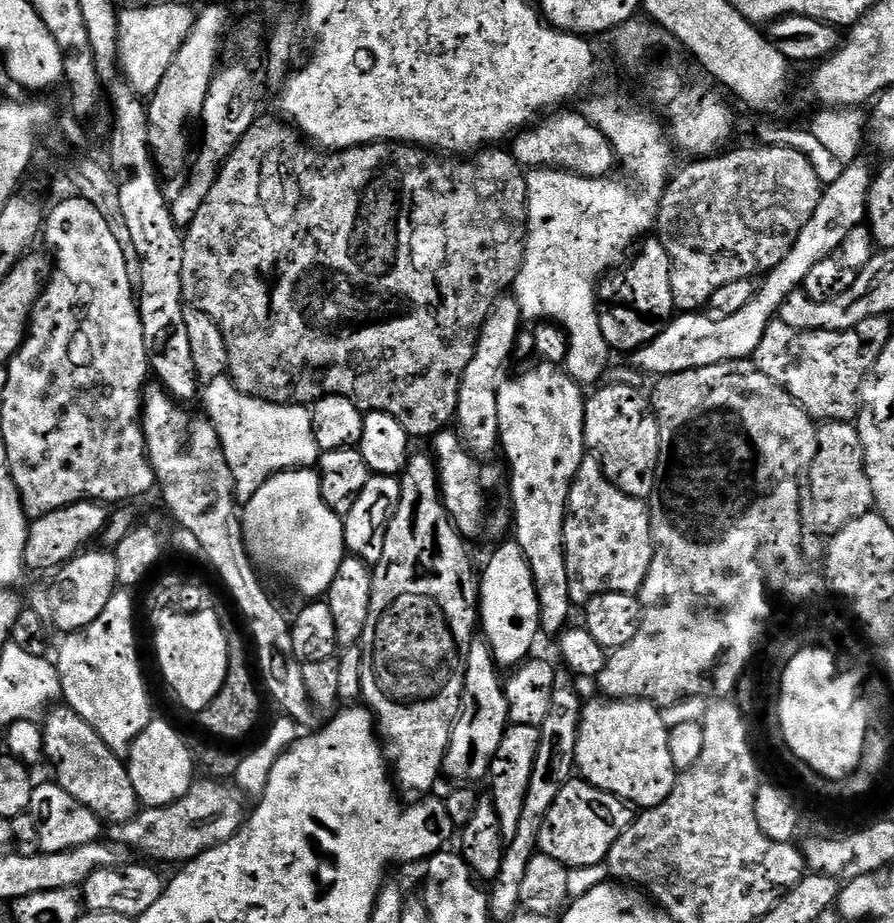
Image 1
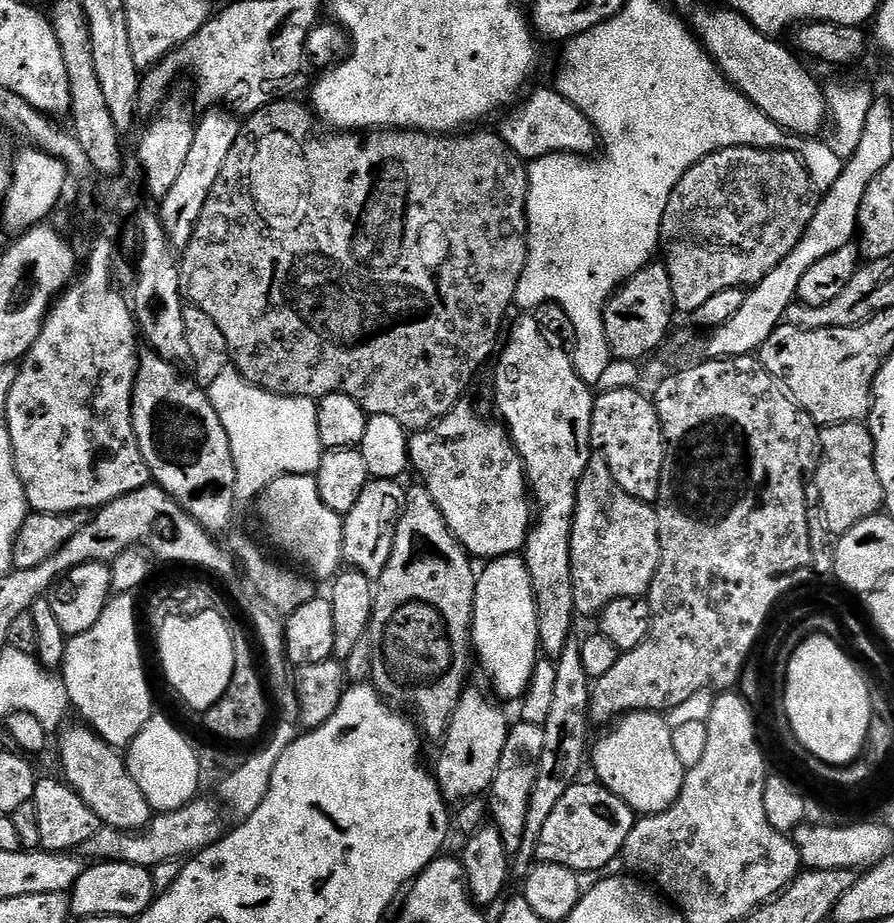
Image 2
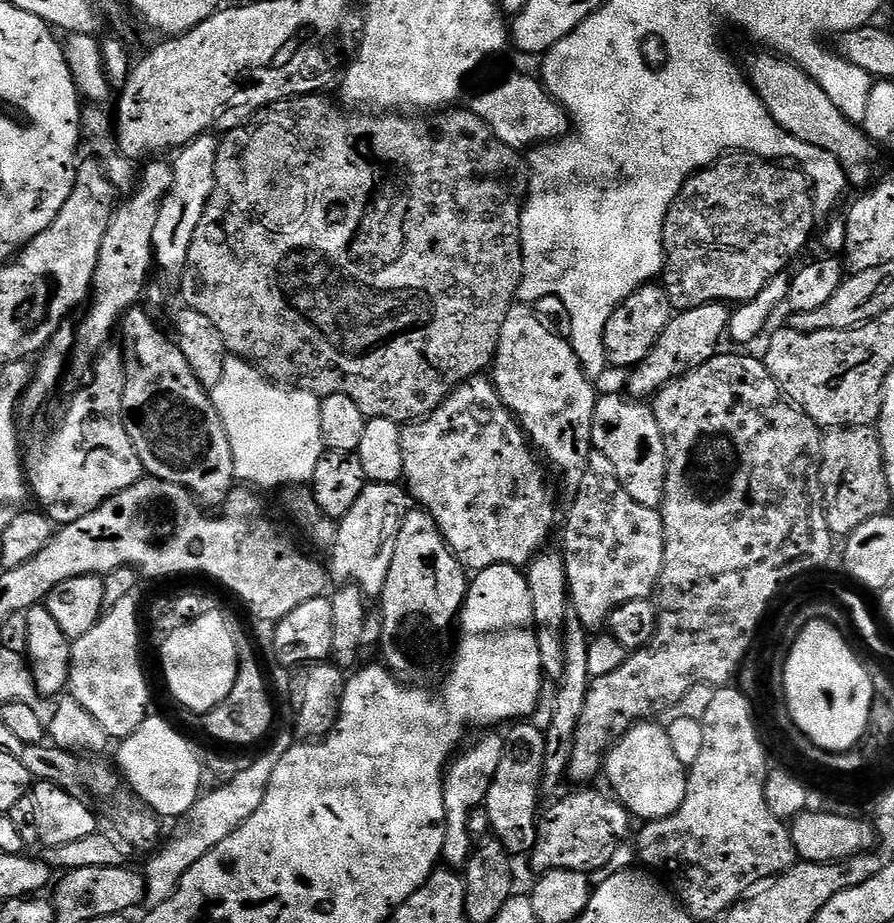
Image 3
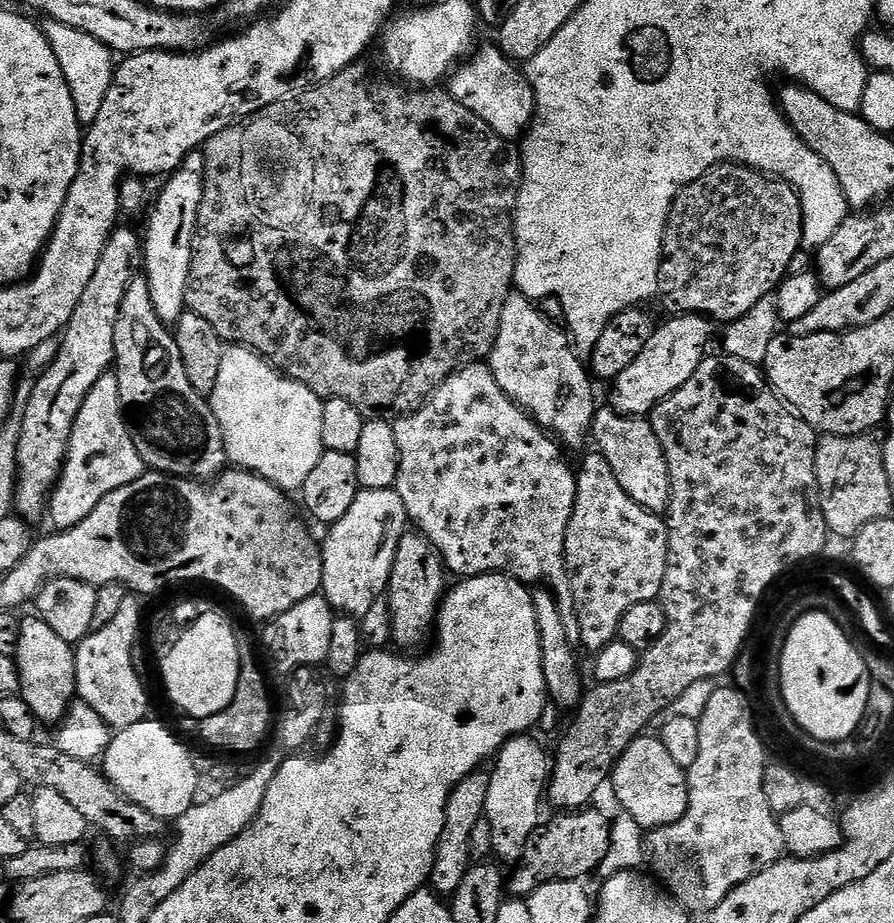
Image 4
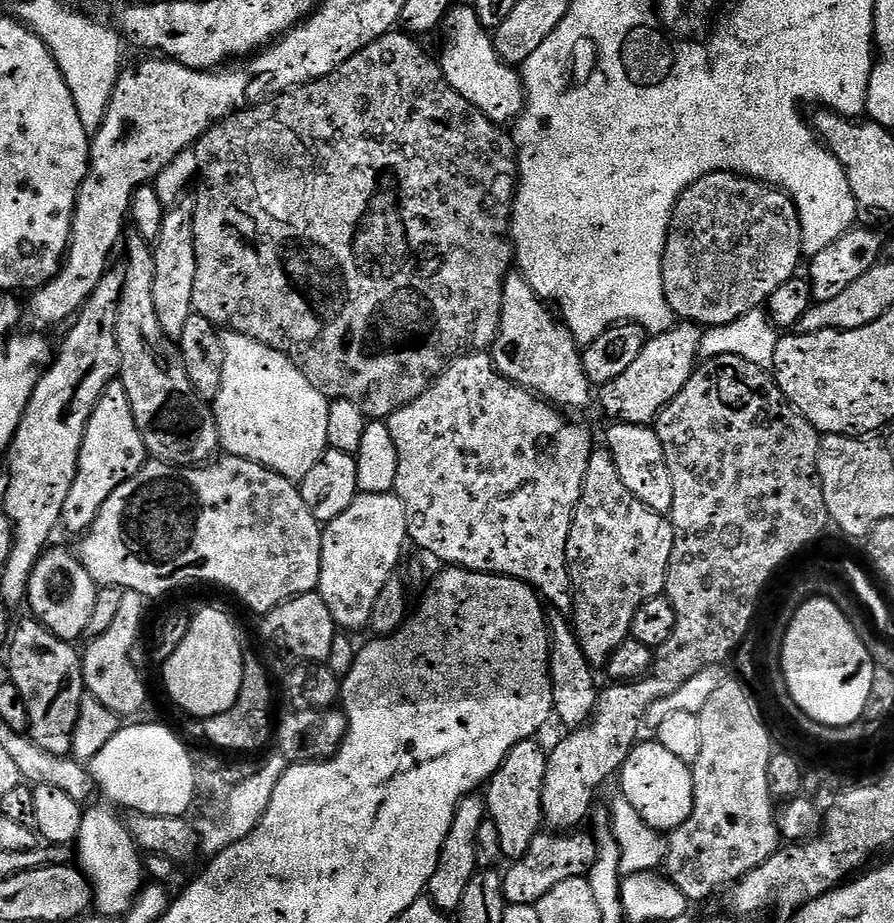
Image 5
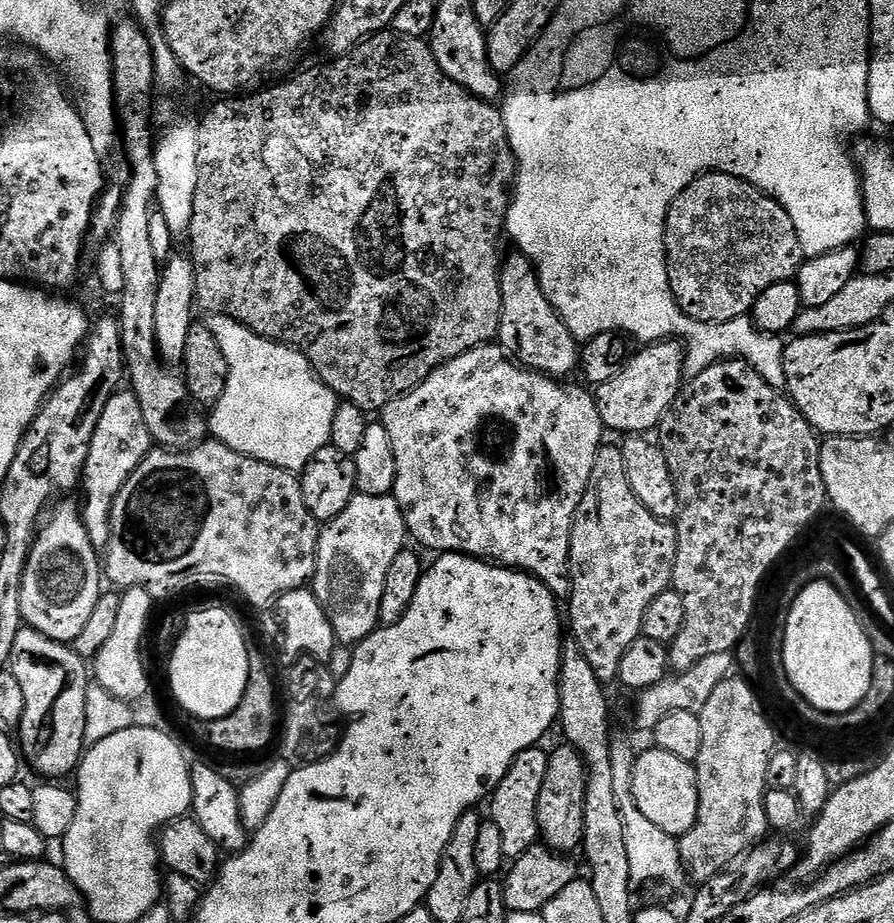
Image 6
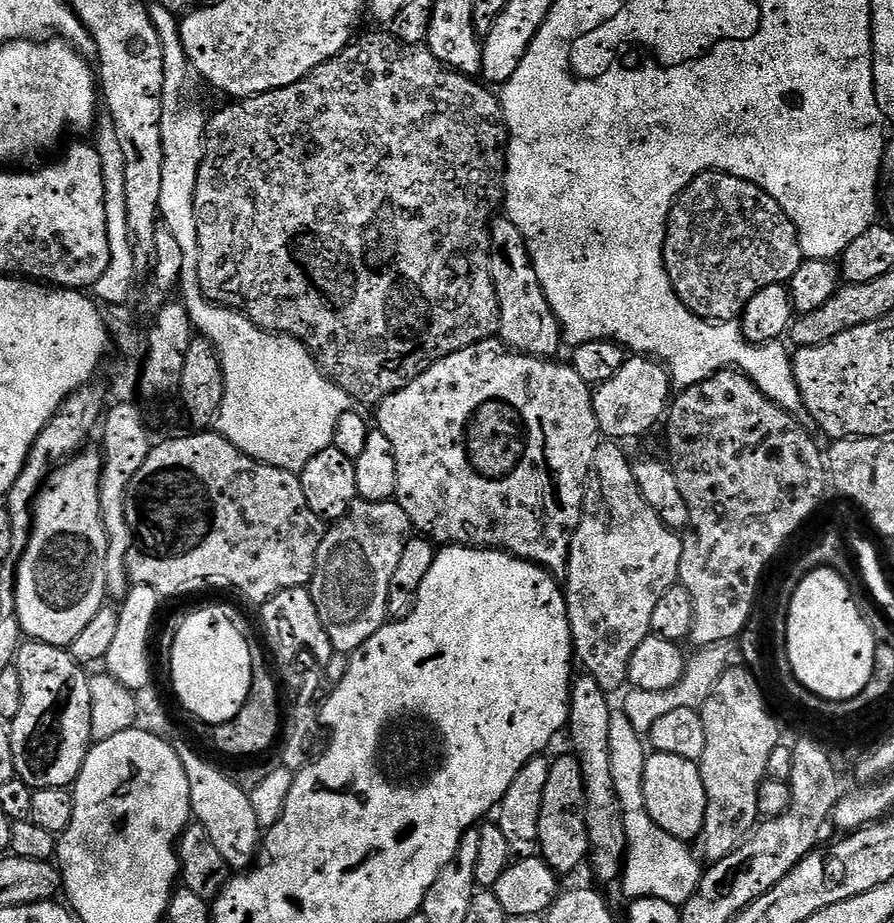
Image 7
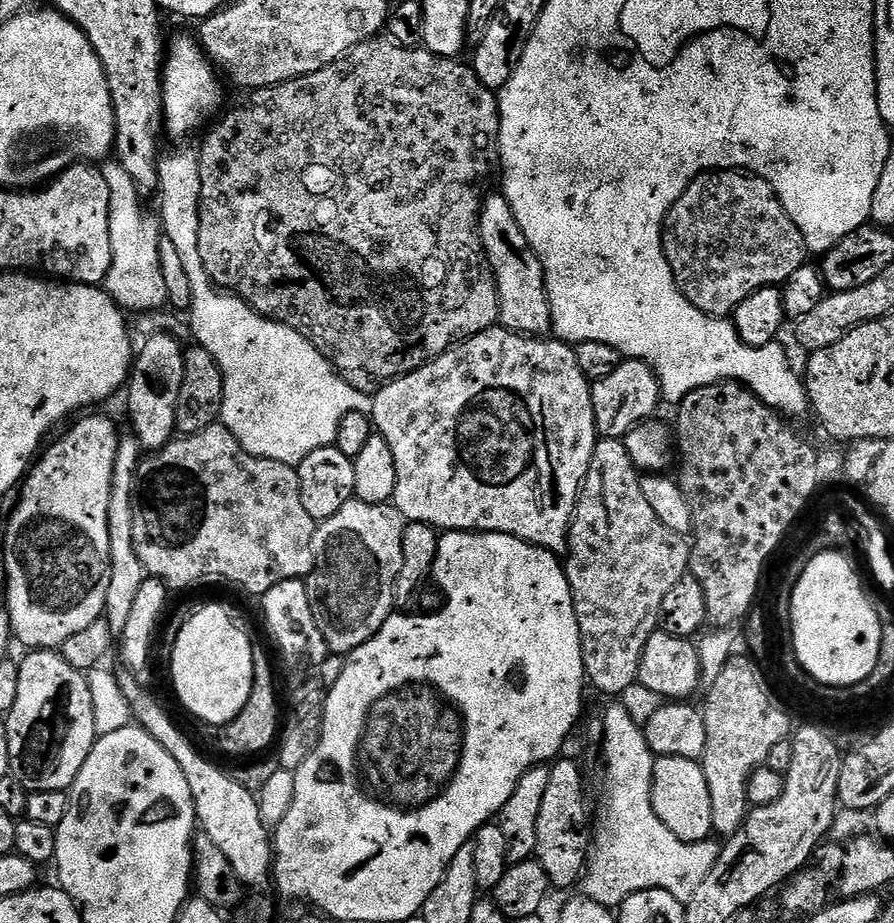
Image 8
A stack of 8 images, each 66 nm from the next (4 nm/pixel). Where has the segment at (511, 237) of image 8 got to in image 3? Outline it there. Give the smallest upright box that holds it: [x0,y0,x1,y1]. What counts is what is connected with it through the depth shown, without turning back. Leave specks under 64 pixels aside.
[490,302,598,490]

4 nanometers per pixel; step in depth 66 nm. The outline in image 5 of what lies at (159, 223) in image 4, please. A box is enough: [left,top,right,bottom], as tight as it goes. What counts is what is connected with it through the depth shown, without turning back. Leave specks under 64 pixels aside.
[154,206,194,342]

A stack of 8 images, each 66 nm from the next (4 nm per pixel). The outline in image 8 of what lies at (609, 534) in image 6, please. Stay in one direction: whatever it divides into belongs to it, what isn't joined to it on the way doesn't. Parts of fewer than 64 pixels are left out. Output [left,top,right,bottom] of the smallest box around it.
[562,439,690,698]

